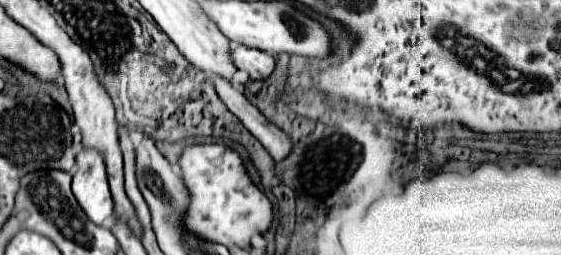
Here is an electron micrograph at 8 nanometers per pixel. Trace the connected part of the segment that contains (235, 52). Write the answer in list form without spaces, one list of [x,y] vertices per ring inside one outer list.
[[[232,43],[230,51],[232,51],[232,63],[236,65],[236,69],[246,71],[252,79],[268,77],[268,73],[272,73],[272,67],[274,67],[272,55],[240,43]]]

